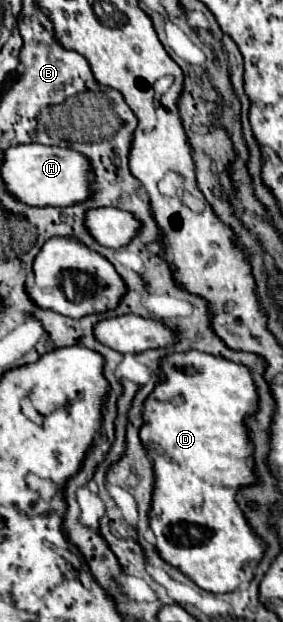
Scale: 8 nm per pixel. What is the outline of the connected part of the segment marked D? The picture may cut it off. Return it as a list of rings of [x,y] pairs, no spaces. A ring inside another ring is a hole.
[[[198,351],[172,353],[162,361],[162,371],[166,375],[166,381],[156,385],[154,393],[148,397],[148,401],[144,405],[144,425],[140,429],[140,439],[142,439],[144,447],[148,449],[150,459],[154,461],[154,475],[156,475],[154,495],[152,495],[152,509],[150,509],[150,529],[156,535],[156,549],[162,555],[164,561],[178,567],[200,589],[210,591],[210,593],[232,593],[240,585],[246,585],[246,583],[252,581],[254,571],[256,571],[258,563],[262,561],[262,557],[266,553],[266,543],[262,541],[260,535],[254,533],[254,529],[246,521],[246,515],[244,515],[244,511],[240,509],[240,505],[236,503],[236,497],[234,497],[240,489],[252,487],[252,485],[258,483],[258,475],[254,471],[254,445],[252,445],[252,439],[250,439],[248,427],[246,427],[246,417],[254,417],[258,413],[258,389],[254,385],[252,373],[250,373],[250,369],[246,365],[234,363],[234,361],[226,359],[226,357],[214,357],[210,353],[198,353]]]

